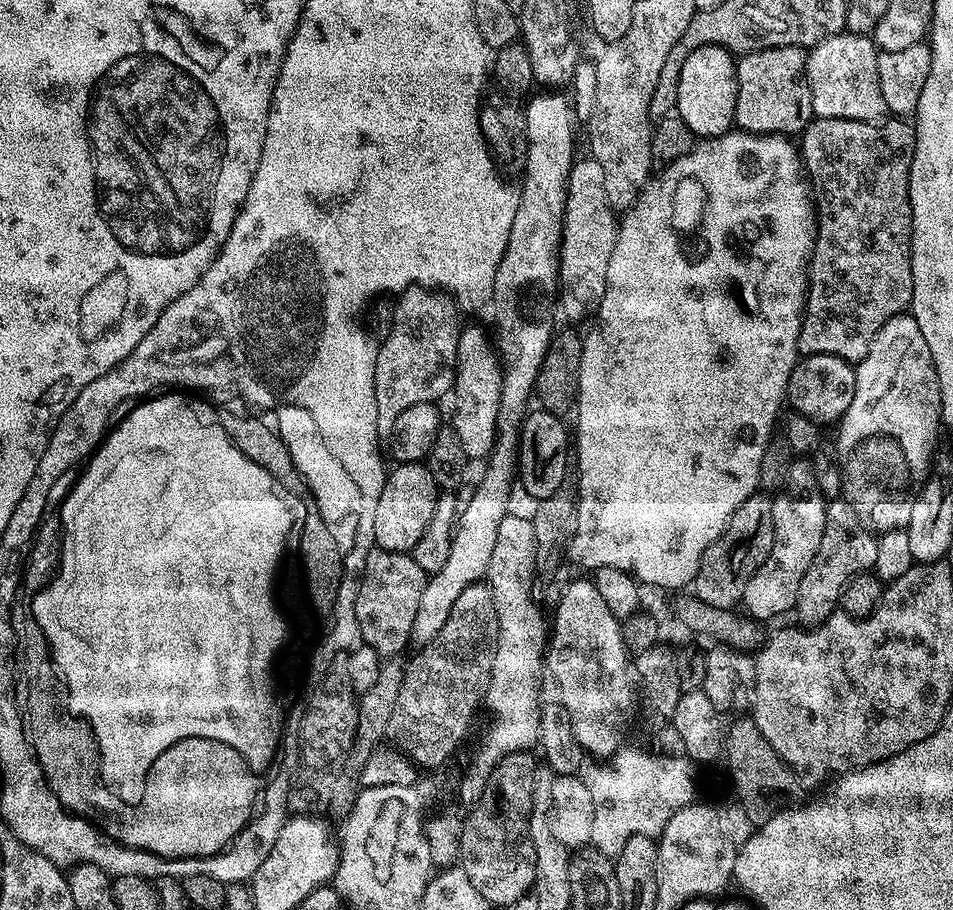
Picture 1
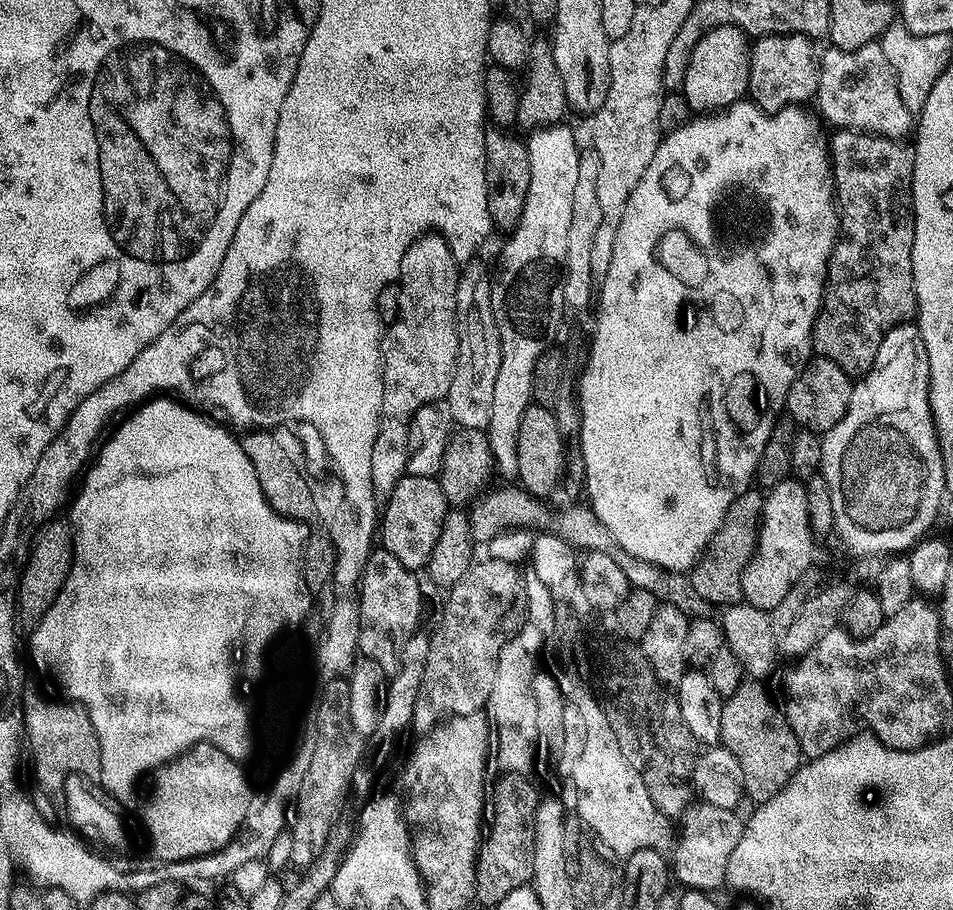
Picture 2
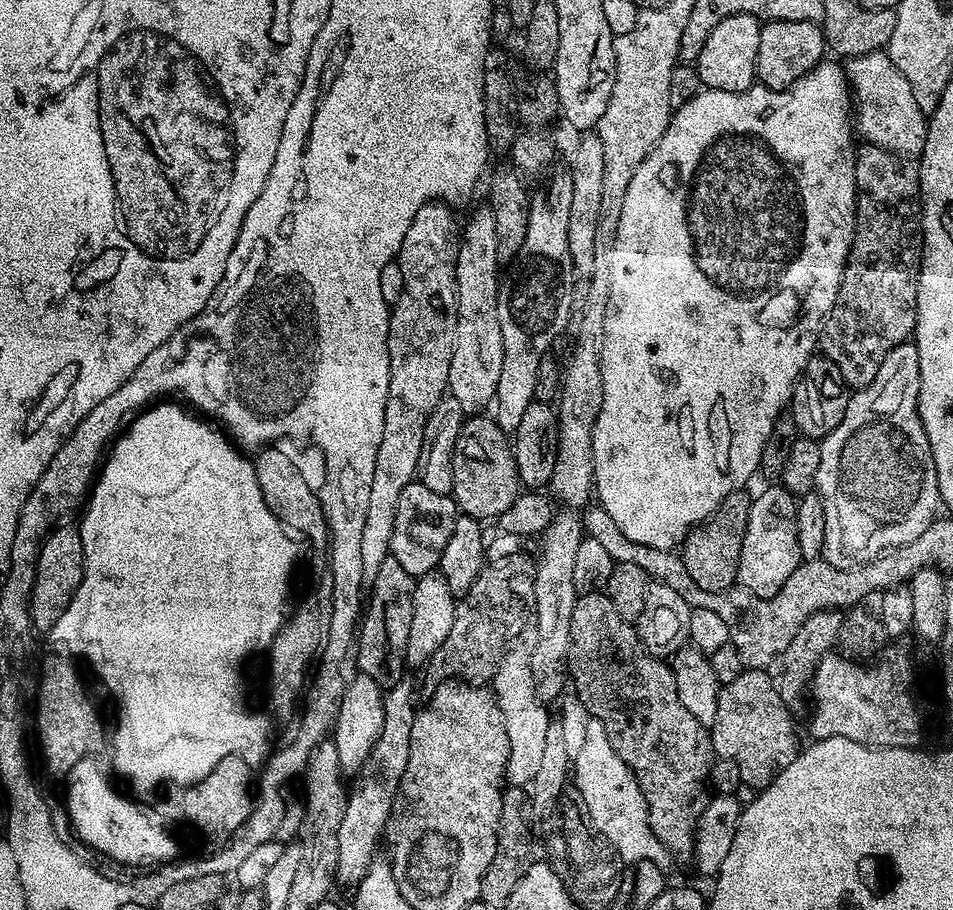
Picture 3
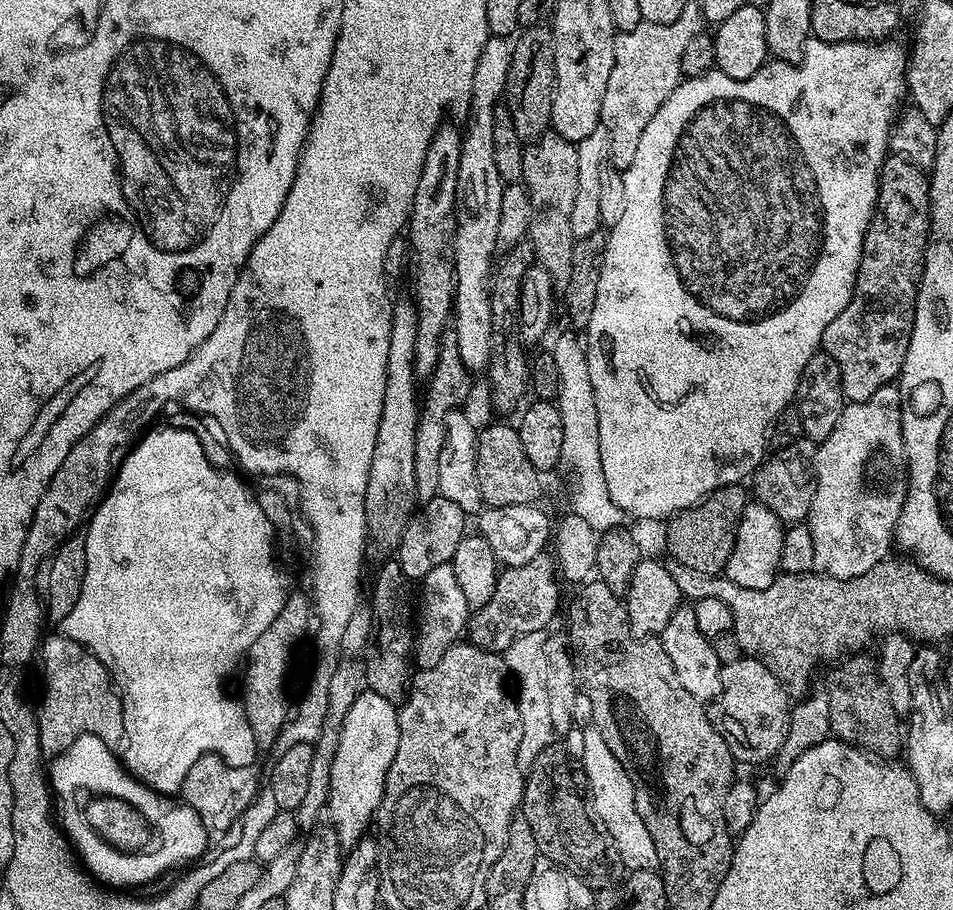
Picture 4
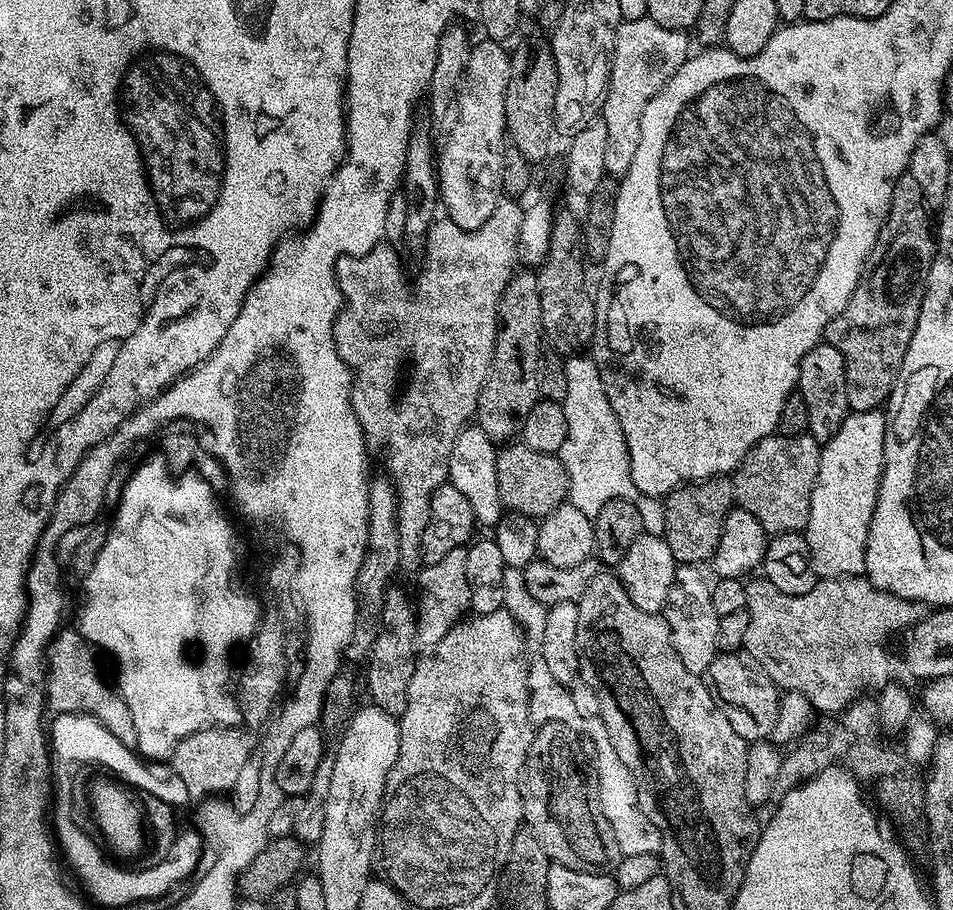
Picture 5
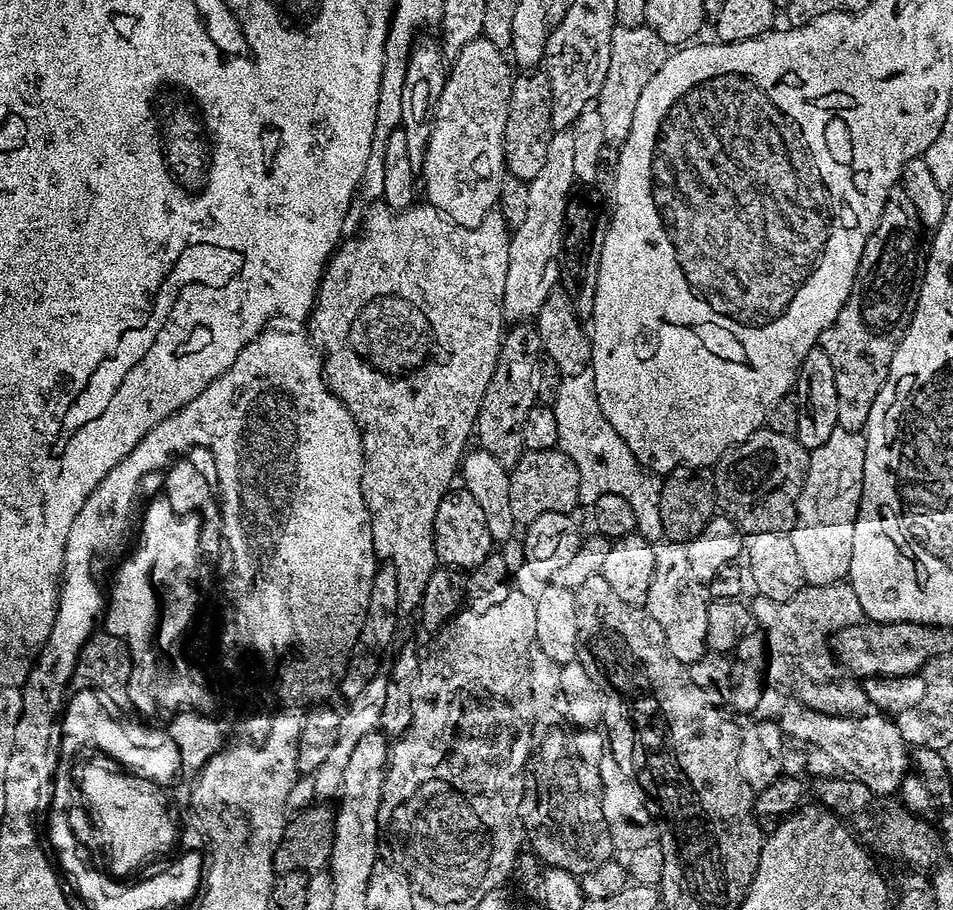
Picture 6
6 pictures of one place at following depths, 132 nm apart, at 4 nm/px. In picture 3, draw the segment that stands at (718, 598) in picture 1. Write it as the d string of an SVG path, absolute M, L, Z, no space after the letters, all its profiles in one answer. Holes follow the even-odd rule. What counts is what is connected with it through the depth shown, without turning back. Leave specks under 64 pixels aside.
M744 490L730 493L715 512L703 524L697 524L684 539L682 545L684 568L702 590L727 592L737 583L738 558L742 554L746 518L750 518L752 505L752 496L746 493Z

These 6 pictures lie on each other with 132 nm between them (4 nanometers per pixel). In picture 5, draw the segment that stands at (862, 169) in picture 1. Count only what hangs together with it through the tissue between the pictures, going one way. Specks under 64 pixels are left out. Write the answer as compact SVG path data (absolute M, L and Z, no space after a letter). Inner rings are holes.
M909 174L898 177L888 217L874 242L872 253L868 255L868 263L864 275L860 277L860 285L854 290L847 306L824 330L823 339L830 346L834 346L838 354L842 354L842 362L846 362L846 394L849 409L853 412L874 412L887 401L892 387L896 385L896 375L906 358L910 338L914 338L914 330L918 326L918 314L924 301L932 258L936 255L934 220L933 217L932 220L928 217L924 195L926 189L918 184L917 179Z

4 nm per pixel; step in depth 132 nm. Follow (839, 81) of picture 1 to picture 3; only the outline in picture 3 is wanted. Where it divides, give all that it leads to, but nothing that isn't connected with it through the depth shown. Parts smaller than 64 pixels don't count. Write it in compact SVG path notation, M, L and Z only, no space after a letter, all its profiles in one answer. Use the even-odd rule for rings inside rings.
M885 51L851 57L844 66L849 80L854 122L864 140L899 156L919 157L925 148L928 133L927 113L918 107L910 82L902 77Z

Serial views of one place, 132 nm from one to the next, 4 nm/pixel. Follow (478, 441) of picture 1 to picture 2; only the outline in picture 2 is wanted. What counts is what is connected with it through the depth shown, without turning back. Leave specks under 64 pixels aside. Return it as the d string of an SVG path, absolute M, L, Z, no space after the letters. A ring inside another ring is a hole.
M472 268L461 275L456 291L456 333L460 343L456 373L446 397L450 414L460 428L484 430L490 422L494 381L498 378L498 366L502 362L500 335L492 309L492 280L489 269L487 272L484 268Z

